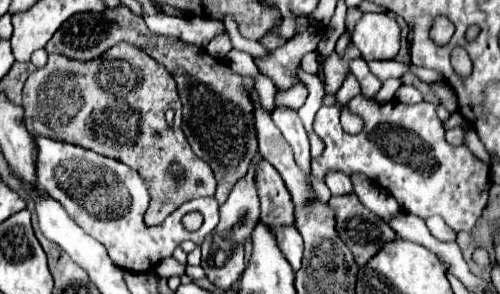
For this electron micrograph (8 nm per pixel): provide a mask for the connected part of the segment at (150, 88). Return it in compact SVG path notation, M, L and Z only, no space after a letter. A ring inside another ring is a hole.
M118 44L88 62L50 54L48 64L28 76L22 92L22 108L26 128L32 136L70 142L138 170L150 190L150 206L144 214L148 226L164 222L180 204L200 196L214 196L216 192L216 180L210 166L190 150L184 132L180 130L182 104L172 74L140 48ZM166 110L174 110L176 114L172 128L166 126ZM172 164L182 168L180 178L170 174ZM198 180L202 186L196 186ZM166 182L174 182L174 188L156 188Z

